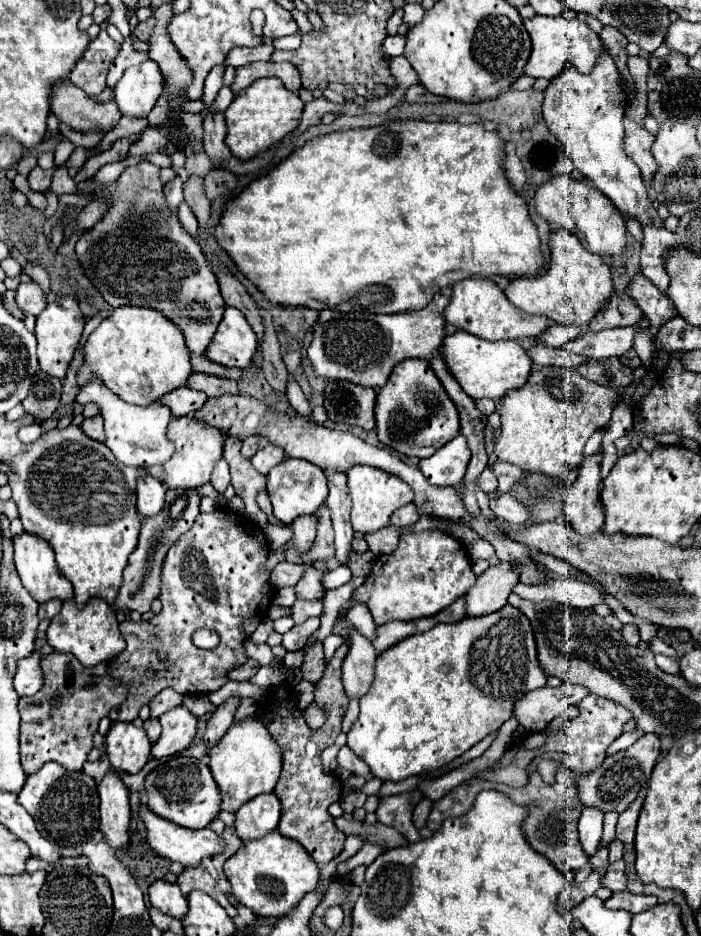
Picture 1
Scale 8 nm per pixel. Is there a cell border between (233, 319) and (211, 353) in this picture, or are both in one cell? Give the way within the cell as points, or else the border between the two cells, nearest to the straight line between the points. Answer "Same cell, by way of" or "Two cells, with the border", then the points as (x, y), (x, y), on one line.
Same cell, by way of (230, 340)

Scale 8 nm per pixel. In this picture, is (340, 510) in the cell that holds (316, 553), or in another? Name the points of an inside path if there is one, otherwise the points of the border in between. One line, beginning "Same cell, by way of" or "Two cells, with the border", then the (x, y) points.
Two cells, with the border (324, 504), (326, 507), (328, 507), (329, 512), (331, 513), (333, 530), (335, 533), (335, 558)

